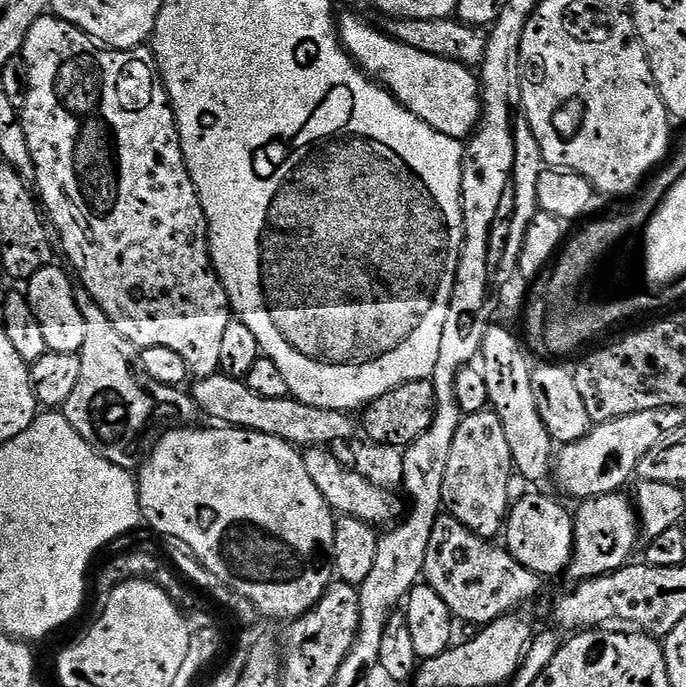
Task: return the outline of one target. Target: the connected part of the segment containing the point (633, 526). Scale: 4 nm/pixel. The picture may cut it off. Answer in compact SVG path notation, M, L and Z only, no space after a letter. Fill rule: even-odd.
M611 492L583 501L579 507L574 512L574 542L567 575L572 575L576 582L595 576L609 576L633 559L632 551L636 548L638 537L638 517L633 501L629 497L627 500L620 492Z

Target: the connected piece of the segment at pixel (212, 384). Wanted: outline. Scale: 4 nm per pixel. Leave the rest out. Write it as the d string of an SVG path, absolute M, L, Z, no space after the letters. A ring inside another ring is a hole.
M217 374L214 376L201 376L195 381L192 388L192 396L196 404L208 416L213 416L213 421L229 428L249 428L251 432L270 434L288 441L293 446L332 446L335 440L344 440L352 432L352 424L349 417L343 412L331 412L325 408L306 406L301 400L293 400L288 396L280 398L266 398L255 393L243 379Z

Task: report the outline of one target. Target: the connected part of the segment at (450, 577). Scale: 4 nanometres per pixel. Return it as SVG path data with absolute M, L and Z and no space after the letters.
M442 514L434 522L434 530L430 530L430 546L426 546L426 560L424 562L423 579L446 602L457 621L465 620L468 624L483 626L500 616L515 613L527 600L532 600L540 592L541 577L535 572L522 566L511 554L507 547L500 548L496 542L485 542L477 537L457 518L449 514Z

